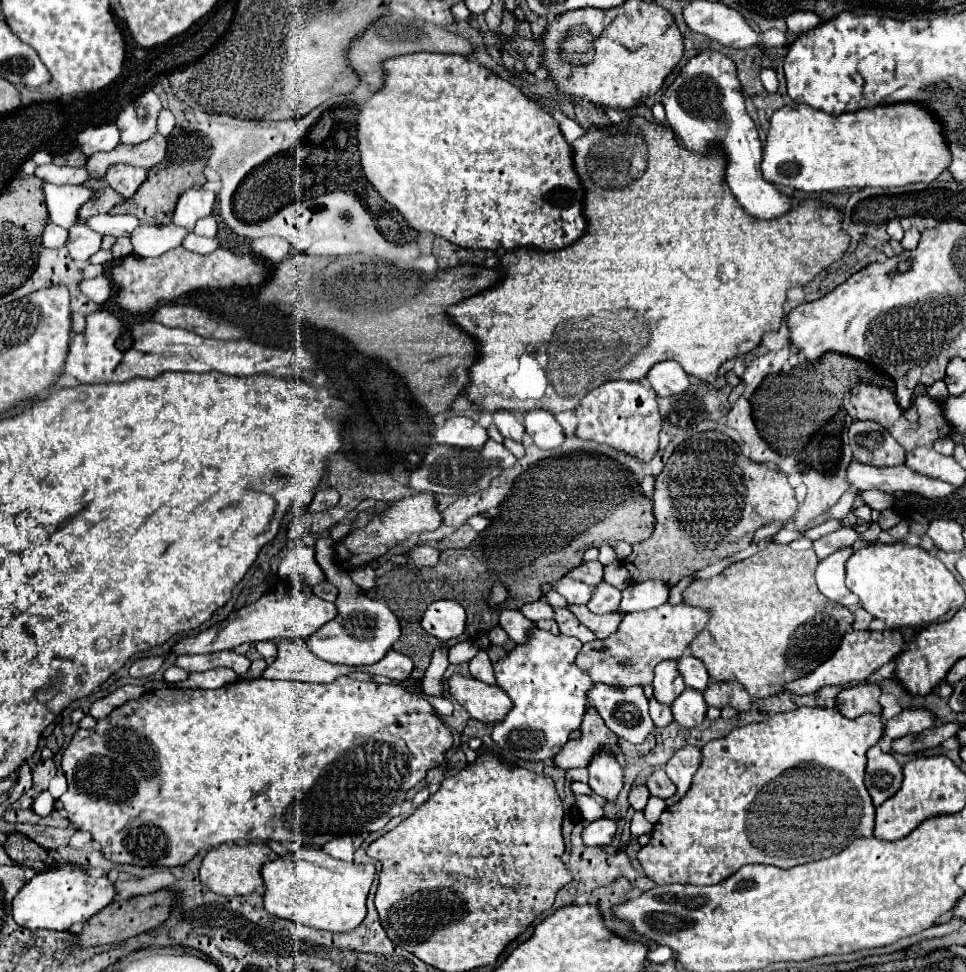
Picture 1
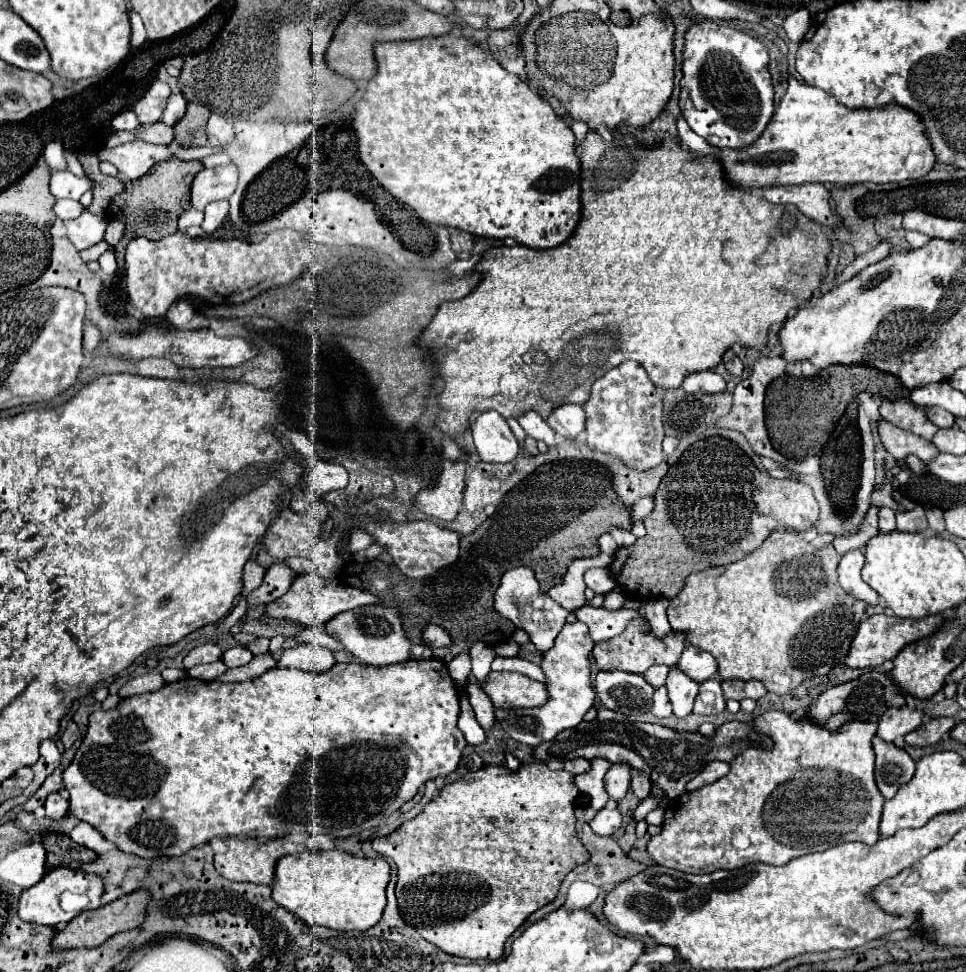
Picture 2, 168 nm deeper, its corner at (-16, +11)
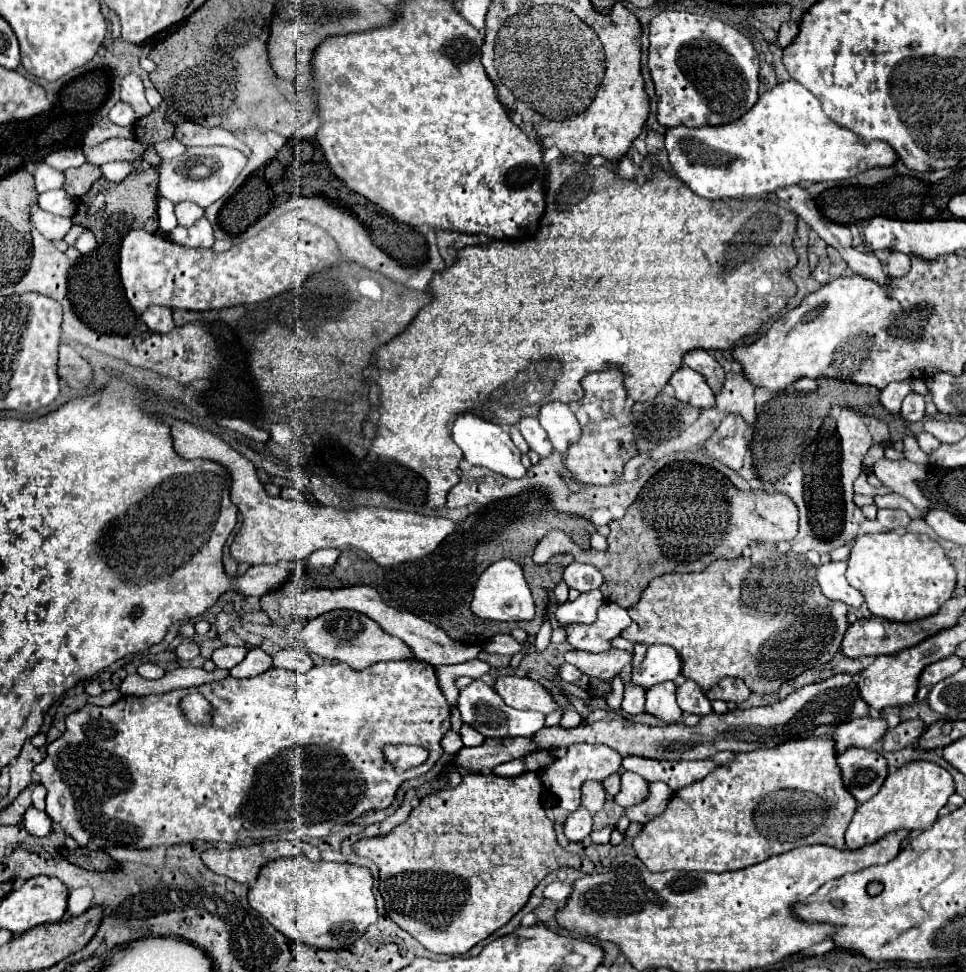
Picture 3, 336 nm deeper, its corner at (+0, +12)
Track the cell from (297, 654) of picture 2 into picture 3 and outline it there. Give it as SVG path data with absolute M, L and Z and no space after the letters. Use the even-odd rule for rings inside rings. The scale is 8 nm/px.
M288 648L288 650L278 650L278 652L272 656L272 660L274 660L274 666L276 666L276 668L294 670L294 672L300 672L300 674L308 672L308 670L314 666L310 652L306 652L306 650L292 650L292 648Z

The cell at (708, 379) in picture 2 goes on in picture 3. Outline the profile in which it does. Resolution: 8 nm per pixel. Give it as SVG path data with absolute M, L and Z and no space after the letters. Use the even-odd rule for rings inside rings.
M682 366L670 378L670 386L674 388L674 396L680 402L692 404L696 408L710 408L710 406L714 406L714 392L706 384L706 378L700 372L694 372L688 366Z

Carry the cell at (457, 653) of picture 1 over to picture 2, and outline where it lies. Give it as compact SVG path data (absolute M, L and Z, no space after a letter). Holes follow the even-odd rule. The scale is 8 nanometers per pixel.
M460 653L448 663L448 669L450 669L450 677L454 679L454 683L458 687L464 687L464 683L468 683L468 677L470 677L470 655Z

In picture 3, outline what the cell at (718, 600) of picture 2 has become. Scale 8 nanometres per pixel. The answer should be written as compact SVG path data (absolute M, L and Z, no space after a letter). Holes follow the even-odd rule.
M752 542L748 552L736 560L716 560L698 574L664 574L654 578L644 596L632 606L632 624L622 638L642 644L668 644L682 656L682 674L694 680L702 690L712 688L726 676L740 678L756 694L776 694L778 688L812 666L830 662L838 652L846 626L844 602L828 600L816 580L816 568L806 558L768 558L768 544ZM760 584L778 586L778 594L760 592Z

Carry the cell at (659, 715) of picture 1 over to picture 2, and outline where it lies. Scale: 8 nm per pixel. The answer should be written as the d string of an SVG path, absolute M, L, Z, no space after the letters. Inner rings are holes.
M656 687L654 689L650 713L656 715L656 717L660 717L660 719L672 715L672 707L670 707L670 701L668 701L668 695L666 695L666 687Z

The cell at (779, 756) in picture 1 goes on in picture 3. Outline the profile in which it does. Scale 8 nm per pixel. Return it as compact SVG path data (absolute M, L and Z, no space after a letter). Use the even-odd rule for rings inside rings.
M832 736L792 738L774 748L758 748L750 754L738 754L730 764L718 766L702 780L676 790L666 810L644 824L642 832L634 838L634 852L652 872L726 872L748 868L756 862L768 860L774 854L788 852L798 846L826 844L834 848L846 848L844 834L858 808L858 802L844 786L842 770L836 758L836 740L832 740Z

